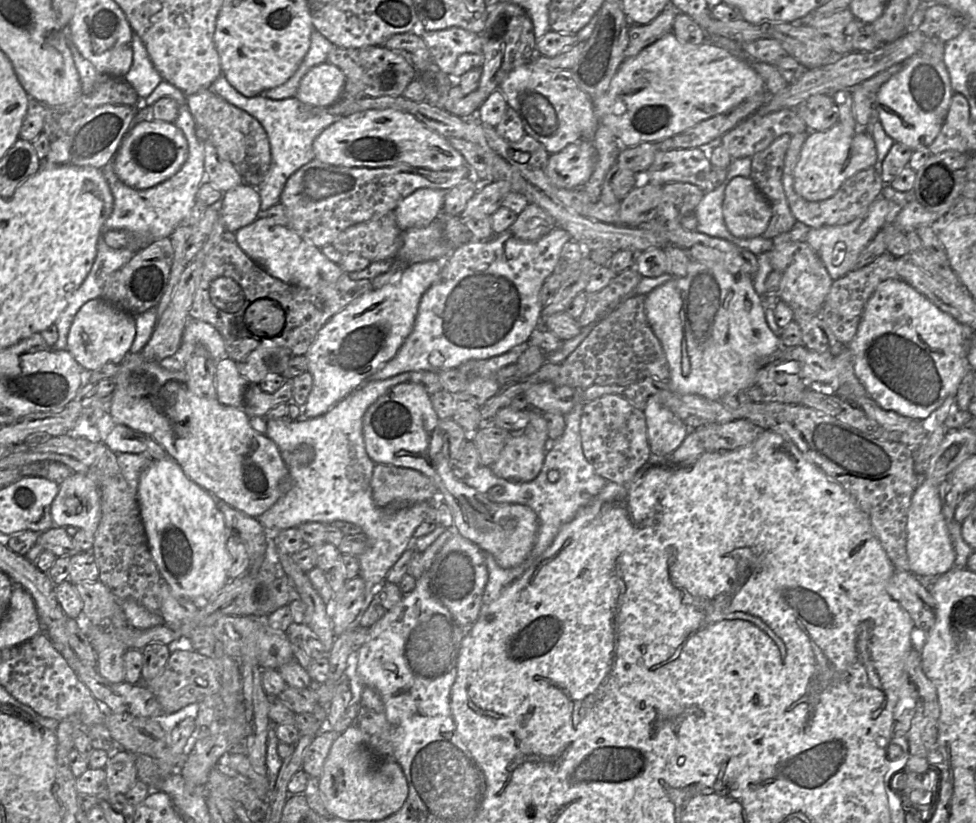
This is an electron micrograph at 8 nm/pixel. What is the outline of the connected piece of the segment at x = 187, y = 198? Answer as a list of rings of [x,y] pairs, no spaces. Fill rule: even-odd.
[[[162,81],[154,91],[144,100],[143,105],[137,108],[135,123],[151,121],[151,106],[161,98],[170,98],[180,107],[175,125],[183,132],[188,144],[188,156],[180,170],[171,178],[148,189],[138,190],[122,183],[112,167],[103,168],[104,176],[113,195],[113,209],[102,226],[102,232],[122,230],[132,234],[149,236],[152,240],[169,238],[177,226],[187,220],[191,209],[196,203],[196,193],[205,181],[204,171],[204,143],[196,135],[196,122],[191,114],[187,96],[181,90],[166,81]]]

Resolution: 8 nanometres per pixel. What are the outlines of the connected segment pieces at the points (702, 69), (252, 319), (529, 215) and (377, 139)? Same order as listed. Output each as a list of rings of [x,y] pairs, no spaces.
[[[670,32],[637,55],[626,58],[611,80],[608,90],[593,99],[592,104],[599,124],[607,126],[621,146],[635,147],[642,143],[657,143],[680,134],[763,91],[766,90],[760,75],[727,50],[710,42],[685,44]]]
[[[260,299],[246,309],[244,323],[258,336],[275,336],[285,325],[285,312],[276,301]]]
[[[529,204],[511,225],[509,231],[522,241],[534,242],[556,227],[555,219],[543,208]]]
[[[367,110],[341,118],[324,129],[313,142],[315,159],[333,166],[385,168],[406,164],[433,171],[466,165],[448,138],[427,128],[414,116],[397,110]]]

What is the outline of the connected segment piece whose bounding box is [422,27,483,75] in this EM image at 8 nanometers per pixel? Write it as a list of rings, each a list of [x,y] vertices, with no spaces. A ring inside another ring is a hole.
[[[460,27],[424,32],[422,37],[432,61],[451,75],[458,57],[464,53],[482,54],[482,35]]]

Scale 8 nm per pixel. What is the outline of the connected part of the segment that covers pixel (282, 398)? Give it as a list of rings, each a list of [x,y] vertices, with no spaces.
[[[285,379],[283,385],[273,393],[261,390],[258,384],[249,384],[243,396],[242,408],[249,417],[265,417],[275,406],[292,400],[293,379]]]

